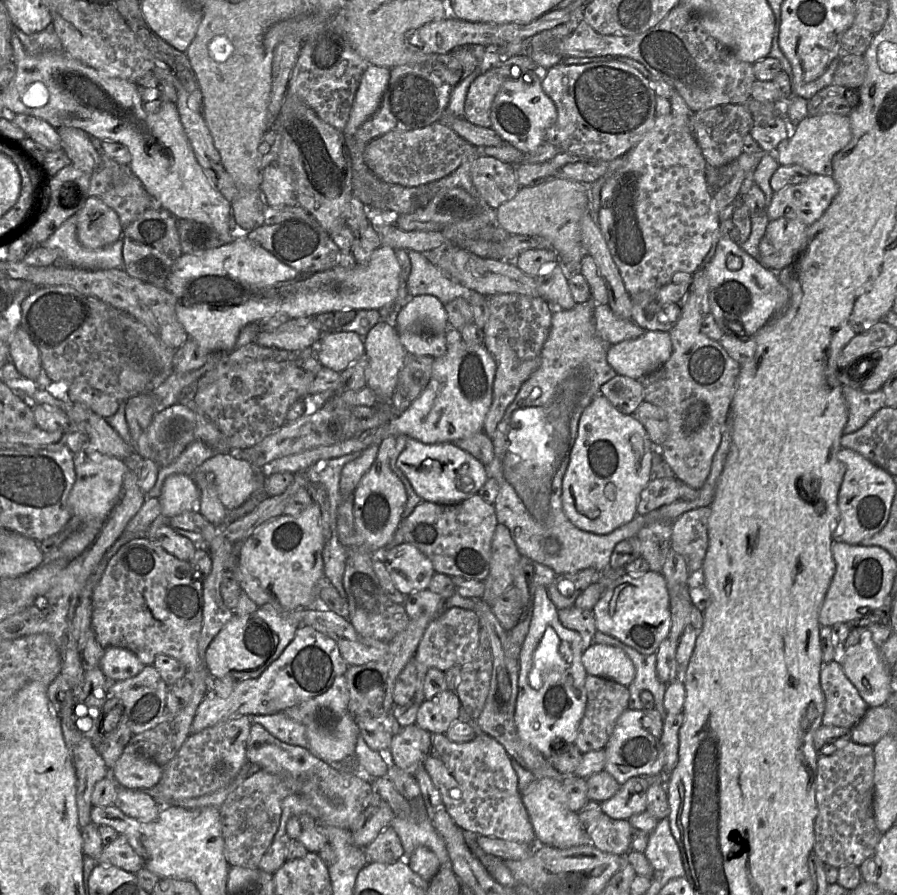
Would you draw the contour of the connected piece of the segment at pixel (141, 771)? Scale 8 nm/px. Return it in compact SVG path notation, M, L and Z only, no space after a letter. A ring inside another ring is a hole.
M128 743L113 767L111 776L125 788L149 789L159 782L162 767Z

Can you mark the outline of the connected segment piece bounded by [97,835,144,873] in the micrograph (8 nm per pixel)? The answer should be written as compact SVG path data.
M118 835L111 844L103 847L97 864L113 865L131 873L136 873L144 867L142 858L130 846L124 835Z

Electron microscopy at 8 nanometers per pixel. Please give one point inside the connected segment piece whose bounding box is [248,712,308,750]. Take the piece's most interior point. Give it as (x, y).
(289, 731)

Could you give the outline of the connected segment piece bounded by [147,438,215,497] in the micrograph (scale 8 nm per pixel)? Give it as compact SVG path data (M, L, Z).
M196 438L173 463L160 468L157 480L147 493L147 497L160 496L164 482L171 474L181 473L191 475L202 462L211 458L214 454L214 450L209 445L201 439Z

